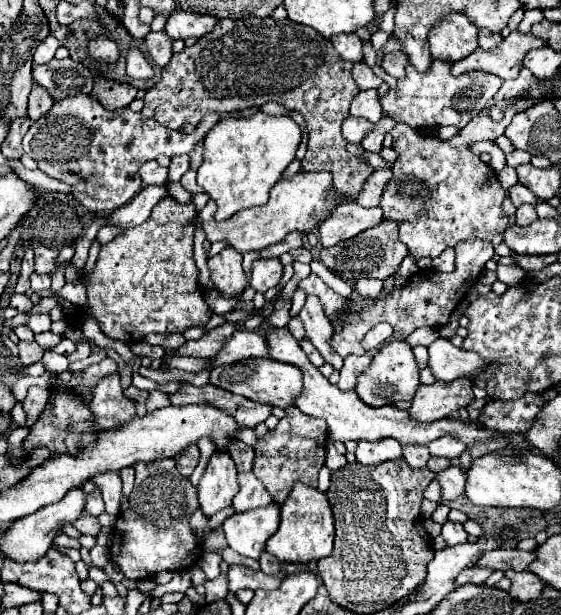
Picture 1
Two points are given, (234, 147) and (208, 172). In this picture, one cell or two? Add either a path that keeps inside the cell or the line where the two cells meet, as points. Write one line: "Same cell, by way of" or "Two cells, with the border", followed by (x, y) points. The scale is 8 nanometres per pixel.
Same cell, by way of (225, 164)

